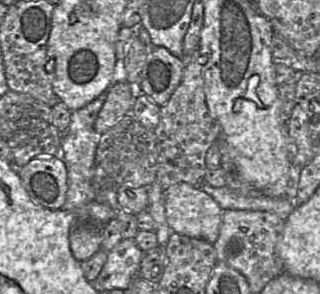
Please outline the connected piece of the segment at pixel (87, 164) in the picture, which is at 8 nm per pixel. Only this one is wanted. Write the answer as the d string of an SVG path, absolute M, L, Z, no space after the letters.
M112 85L107 87L86 106L71 111L71 122L61 142L61 158L66 166L68 184L66 200L61 209L78 210L96 198L98 190L93 187L93 179L97 176L104 176L104 174L98 171L95 164L95 153L102 134L96 132L94 124L111 87Z

